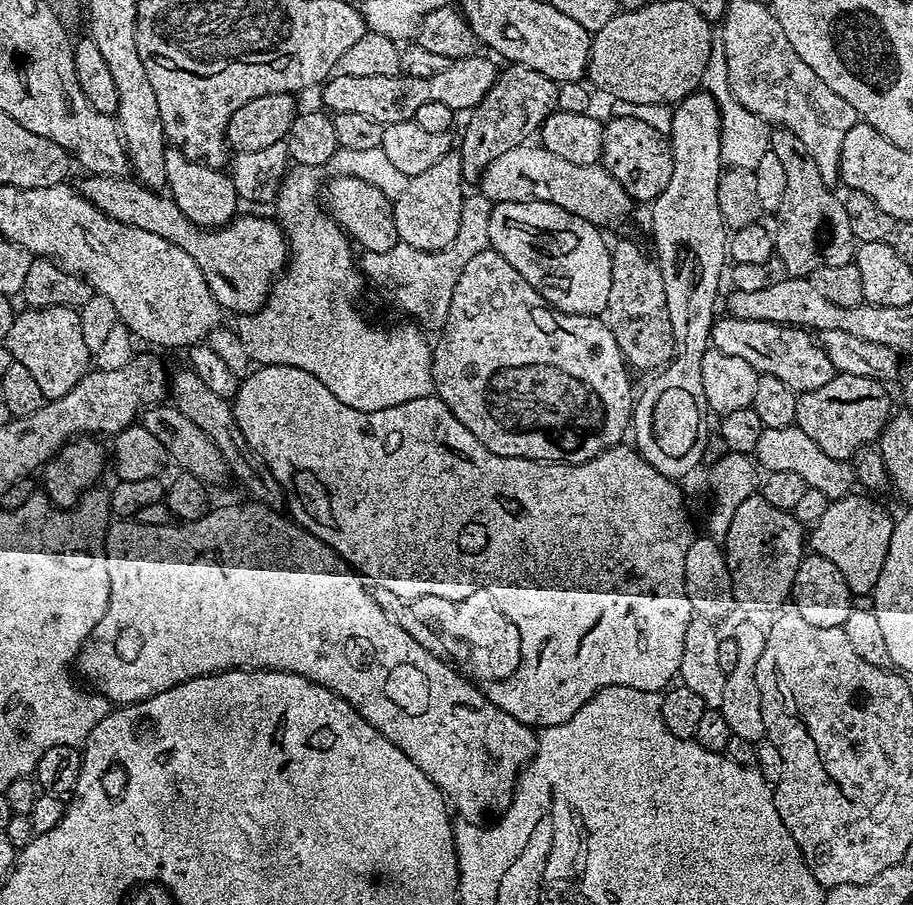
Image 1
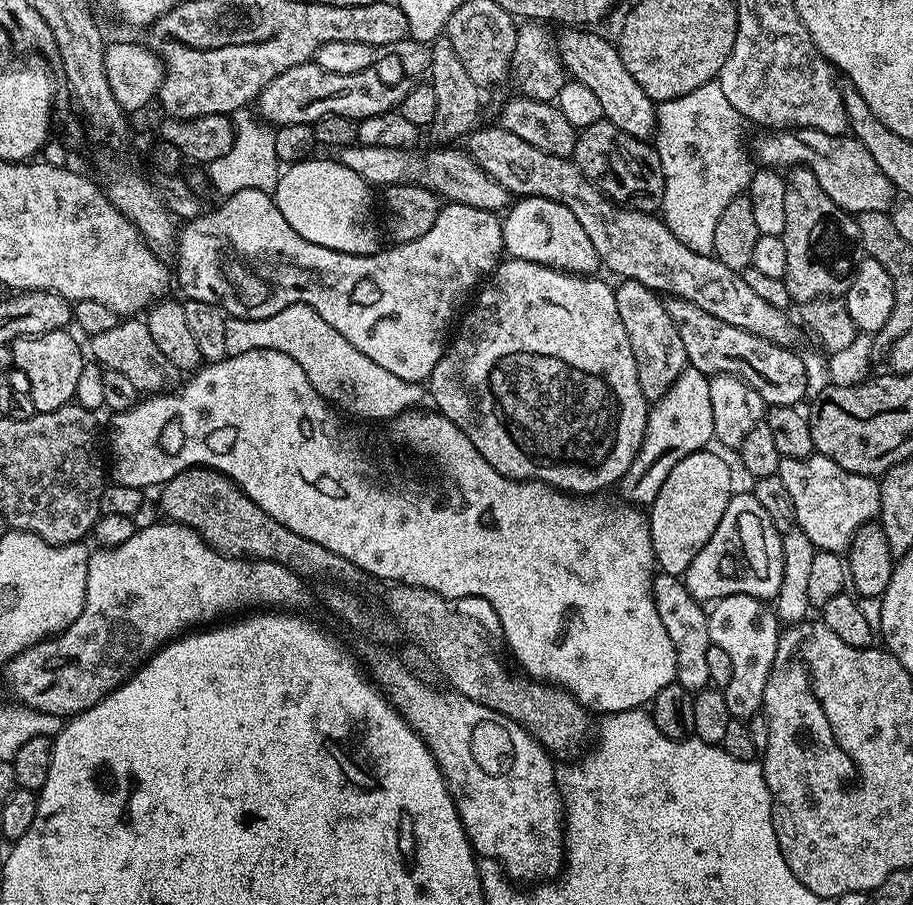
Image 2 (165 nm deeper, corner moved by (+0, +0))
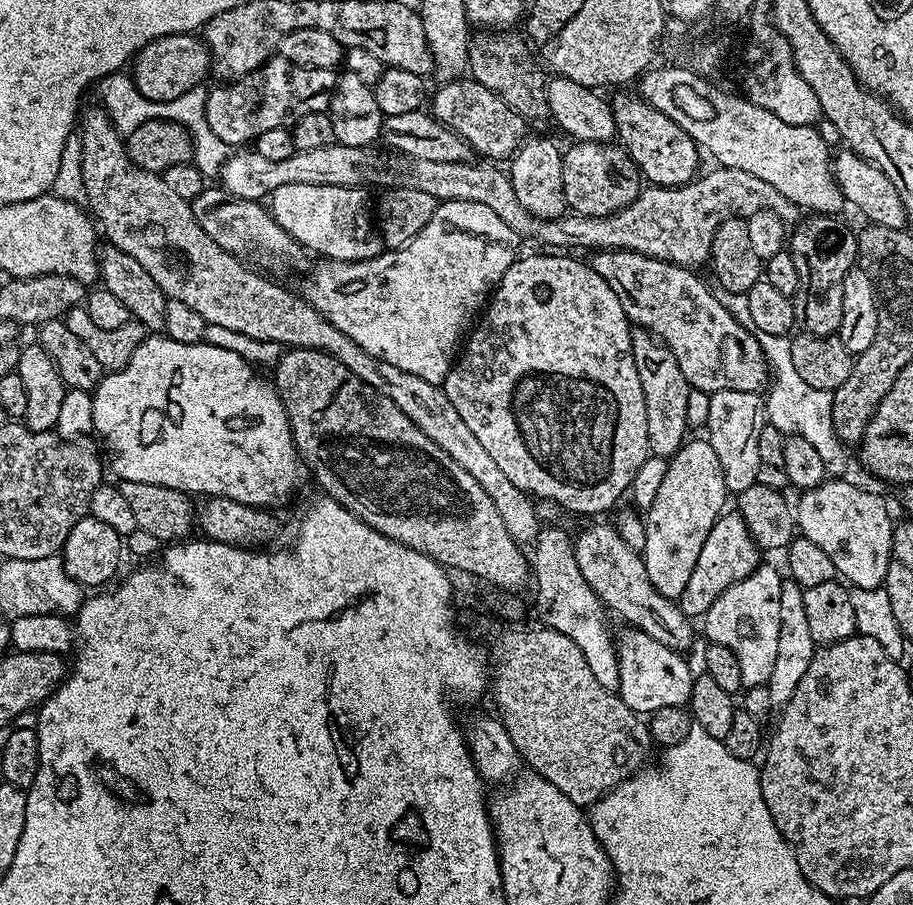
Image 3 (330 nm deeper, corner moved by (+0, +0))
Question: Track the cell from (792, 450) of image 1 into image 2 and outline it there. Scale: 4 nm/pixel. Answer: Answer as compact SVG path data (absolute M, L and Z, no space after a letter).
M819 454L783 458L778 475L794 502L796 527L822 552L843 553L861 528L880 514L880 486L871 476L842 470L838 462Z

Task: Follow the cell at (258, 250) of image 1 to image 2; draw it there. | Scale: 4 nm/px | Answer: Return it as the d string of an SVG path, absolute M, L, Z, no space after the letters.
M238 190L232 196L223 197L219 202L221 203L220 208L214 209L213 212L212 209L204 211L198 218L187 221L178 232L176 252L178 257L180 256L180 261L177 262L176 268L174 264L174 280L177 285L180 283L181 290L185 292L183 295L187 299L210 302L210 306L218 306L229 317L237 320L270 318L290 306L305 304L318 314L322 314L322 319L325 322L330 322L330 326L334 326L334 330L338 330L338 334L342 334L342 338L346 338L346 342L350 342L350 346L354 346L354 350L362 350L362 354L366 354L366 358L370 358L370 362L378 362L378 366L390 370L390 374L415 384L427 381L428 377L432 375L434 366L438 366L438 362L444 357L446 337L449 335L448 320L454 319L453 321L455 321L457 319L458 313L465 307L464 299L468 295L469 299L477 291L481 281L491 276L498 261L505 255L501 217L495 212L478 210L478 206L445 203L441 207L438 218L434 218L434 226L430 226L430 230L426 230L426 234L422 234L422 238L414 238L405 244L397 243L392 246L396 248L385 247L369 256L359 256L358 254L330 250L326 246L318 246L314 242L306 242L306 238L302 238L302 234L298 234L298 230L294 230L294 226L290 226L290 222L286 222L286 218L282 218L282 210L278 210L275 199L262 190Z

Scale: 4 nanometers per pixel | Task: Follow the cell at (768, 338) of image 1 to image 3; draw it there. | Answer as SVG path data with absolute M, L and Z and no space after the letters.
M600 250L593 256L592 269L618 294L629 321L652 333L678 358L689 389L709 394L722 390L763 393L769 387L770 371L757 333L740 325L691 267L623 250Z

